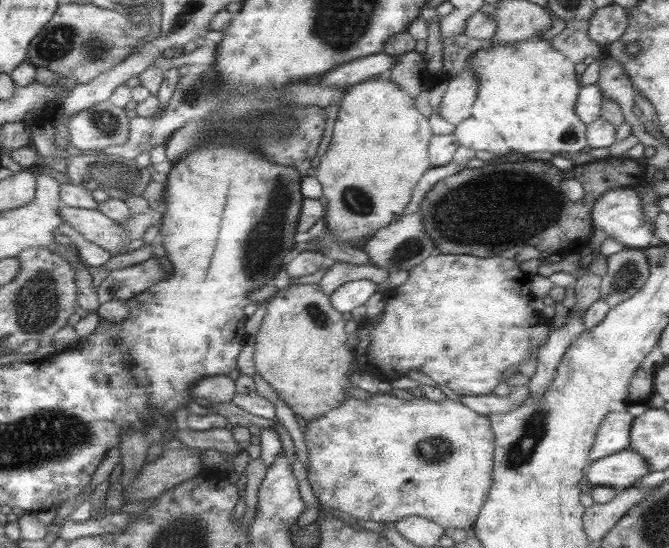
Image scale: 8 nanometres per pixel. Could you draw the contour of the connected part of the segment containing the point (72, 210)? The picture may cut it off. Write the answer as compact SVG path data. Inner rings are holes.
M61 205L58 214L63 222L71 226L84 240L107 250L111 255L116 255L118 250L129 245L118 223L103 216L96 208L84 209Z

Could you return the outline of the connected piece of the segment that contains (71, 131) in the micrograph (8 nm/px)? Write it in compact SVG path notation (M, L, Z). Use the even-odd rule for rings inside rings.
M108 101L96 103L89 107L87 111L83 110L75 114L66 122L70 146L78 148L82 152L98 152L108 146L123 144L128 137L129 119L125 115L124 108L115 108Z

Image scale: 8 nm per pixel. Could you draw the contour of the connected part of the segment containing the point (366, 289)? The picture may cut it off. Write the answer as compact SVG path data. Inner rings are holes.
M352 280L339 285L328 295L331 306L341 314L349 312L363 303L376 292L376 284L370 280Z

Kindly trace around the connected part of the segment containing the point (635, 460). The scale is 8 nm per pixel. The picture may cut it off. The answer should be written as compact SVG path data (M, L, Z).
M627 448L588 465L585 476L591 488L605 486L617 491L628 489L649 473L645 460Z

